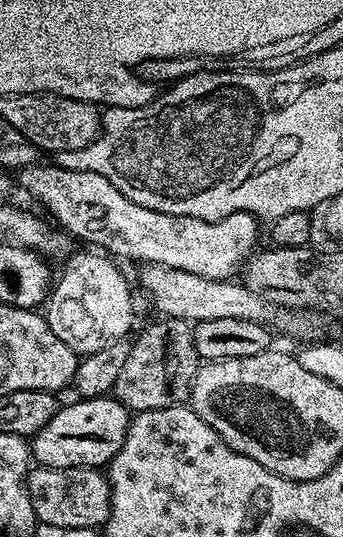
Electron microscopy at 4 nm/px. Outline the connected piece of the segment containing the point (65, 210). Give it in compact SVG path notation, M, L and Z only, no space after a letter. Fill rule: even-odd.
M38 162L16 173L22 190L34 196L57 219L62 233L86 240L89 243L86 245L104 250L110 257L141 260L142 265L158 264L212 280L231 280L258 247L259 220L250 212L236 212L218 220L163 214L131 202L131 198L119 194L103 174L60 168L55 162L43 164Z

